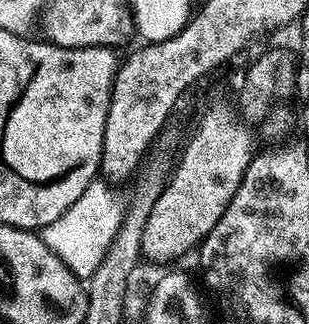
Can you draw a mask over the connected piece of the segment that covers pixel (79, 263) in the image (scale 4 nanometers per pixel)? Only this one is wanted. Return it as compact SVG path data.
M94 180L74 200L72 204L56 220L43 227L42 237L46 245L52 249L62 264L66 266L81 280L94 276L94 272L101 263L101 258L106 254L122 217L122 206L116 203L116 198L111 194L109 183L104 180Z

